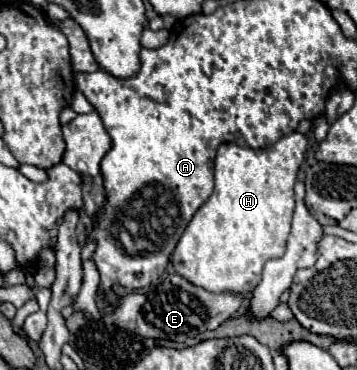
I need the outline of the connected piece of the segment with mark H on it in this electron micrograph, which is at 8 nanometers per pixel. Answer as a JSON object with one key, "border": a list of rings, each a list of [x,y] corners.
{"border":[[[300,132],[286,134],[276,144],[252,150],[236,144],[222,144],[214,160],[214,192],[198,208],[198,212],[188,222],[184,234],[172,256],[176,272],[188,278],[192,284],[202,286],[210,292],[248,292],[260,284],[262,268],[270,258],[280,258],[286,250],[286,240],[290,236],[292,214],[296,206],[294,184],[298,178],[300,164],[304,162],[308,140]]]}

